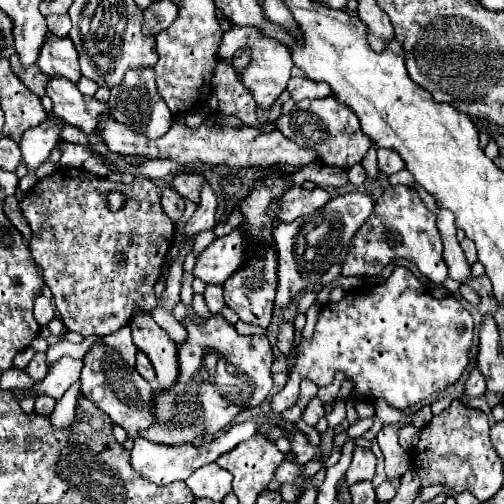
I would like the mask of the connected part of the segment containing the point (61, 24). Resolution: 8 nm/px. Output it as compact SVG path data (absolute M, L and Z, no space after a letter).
M64 14L64 16L48 16L46 18L46 22L48 22L48 28L50 28L50 32L54 34L54 36L68 36L68 32L70 32L70 18Z

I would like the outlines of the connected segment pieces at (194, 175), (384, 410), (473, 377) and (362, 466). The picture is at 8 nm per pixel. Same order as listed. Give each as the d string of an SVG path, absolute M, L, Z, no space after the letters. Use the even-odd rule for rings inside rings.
M186 172L186 174L178 174L172 180L172 186L186 198L190 198L194 204L200 202L200 188L202 188L202 180L204 176L200 172Z
M376 400L374 402L376 408L376 416L384 422L384 424L398 424L398 422L406 422L406 414L402 414L400 410L388 406L384 400Z
M474 368L466 380L466 390L464 390L464 398L478 398L482 396L486 390L486 382L484 382L484 376L478 372L478 368Z
M356 448L354 450L354 458L346 472L346 484L352 486L356 482L362 482L362 480L372 480L374 478L374 472L376 472L376 456L372 450L364 450L364 448Z

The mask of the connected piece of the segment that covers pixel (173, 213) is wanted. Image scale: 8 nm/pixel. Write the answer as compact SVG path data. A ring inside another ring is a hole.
M166 186L164 192L162 192L162 208L164 212L168 214L170 220L174 220L174 224L182 218L184 214L184 202L180 198L180 194L172 188L172 186Z

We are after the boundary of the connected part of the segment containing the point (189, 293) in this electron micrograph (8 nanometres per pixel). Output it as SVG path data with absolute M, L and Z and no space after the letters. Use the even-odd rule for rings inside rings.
M184 271L184 276L182 278L182 288L180 291L180 301L186 306L192 303L194 292L192 288L192 282L194 280L194 275L190 272Z

